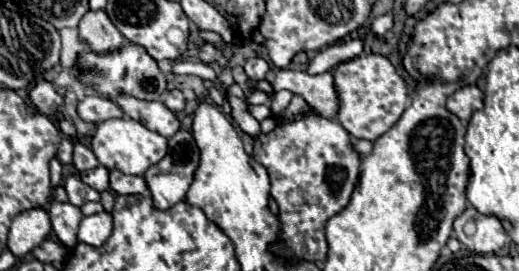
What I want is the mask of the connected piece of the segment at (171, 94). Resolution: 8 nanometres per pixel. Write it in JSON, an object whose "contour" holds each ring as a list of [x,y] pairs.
{"contour":[[[172,89],[172,91],[166,91],[164,97],[162,97],[164,105],[170,109],[170,111],[184,111],[184,95],[178,91],[178,89]]]}

